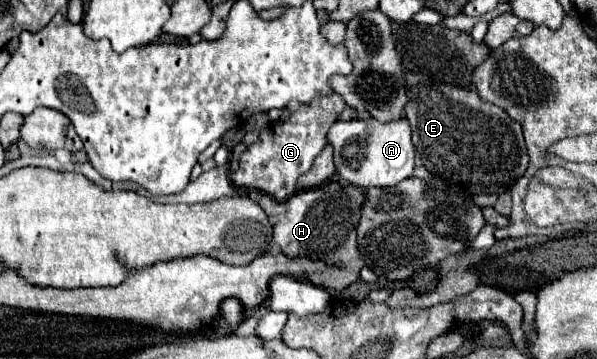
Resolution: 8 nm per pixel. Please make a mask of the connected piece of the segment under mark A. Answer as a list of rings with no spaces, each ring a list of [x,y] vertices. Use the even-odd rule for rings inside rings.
[[[376,119],[364,121],[336,121],[330,127],[328,141],[334,147],[334,163],[344,181],[356,187],[388,187],[398,185],[414,171],[414,145],[410,139],[408,119],[380,123]]]

